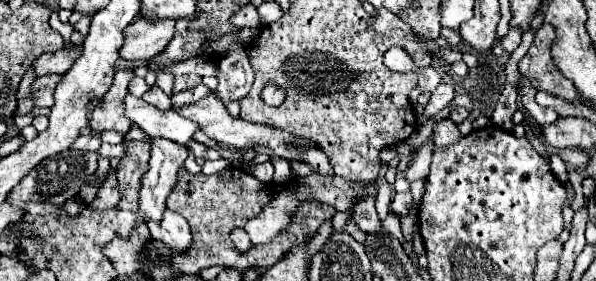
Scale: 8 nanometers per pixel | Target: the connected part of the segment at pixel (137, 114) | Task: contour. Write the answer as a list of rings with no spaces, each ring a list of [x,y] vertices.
[[[132,93],[124,97],[124,109],[126,109],[126,117],[132,123],[140,125],[152,139],[166,137],[174,143],[186,145],[192,139],[192,135],[198,131],[196,123],[186,121],[174,109],[160,111],[158,107],[146,103],[144,99],[134,97]]]

